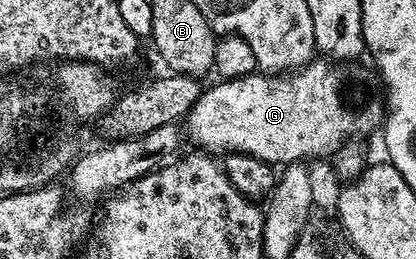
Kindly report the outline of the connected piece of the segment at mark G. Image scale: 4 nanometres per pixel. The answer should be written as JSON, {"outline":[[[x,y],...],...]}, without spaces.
{"outline":[[[312,60],[305,66],[300,66],[294,72],[284,72],[281,74],[268,74],[256,72],[254,74],[246,74],[243,78],[229,78],[226,80],[216,81],[216,86],[211,86],[200,93],[199,99],[195,101],[191,110],[185,117],[185,134],[191,137],[192,147],[198,148],[203,152],[210,152],[212,155],[219,156],[224,152],[234,152],[237,154],[251,154],[254,158],[259,158],[263,162],[272,164],[290,164],[292,162],[303,162],[307,158],[323,158],[326,156],[334,156],[345,144],[352,140],[363,140],[366,134],[371,134],[380,129],[385,121],[385,106],[382,101],[379,102],[375,98],[367,98],[364,102],[346,102],[347,93],[351,90],[351,74],[346,65],[332,64],[327,60]]]}

